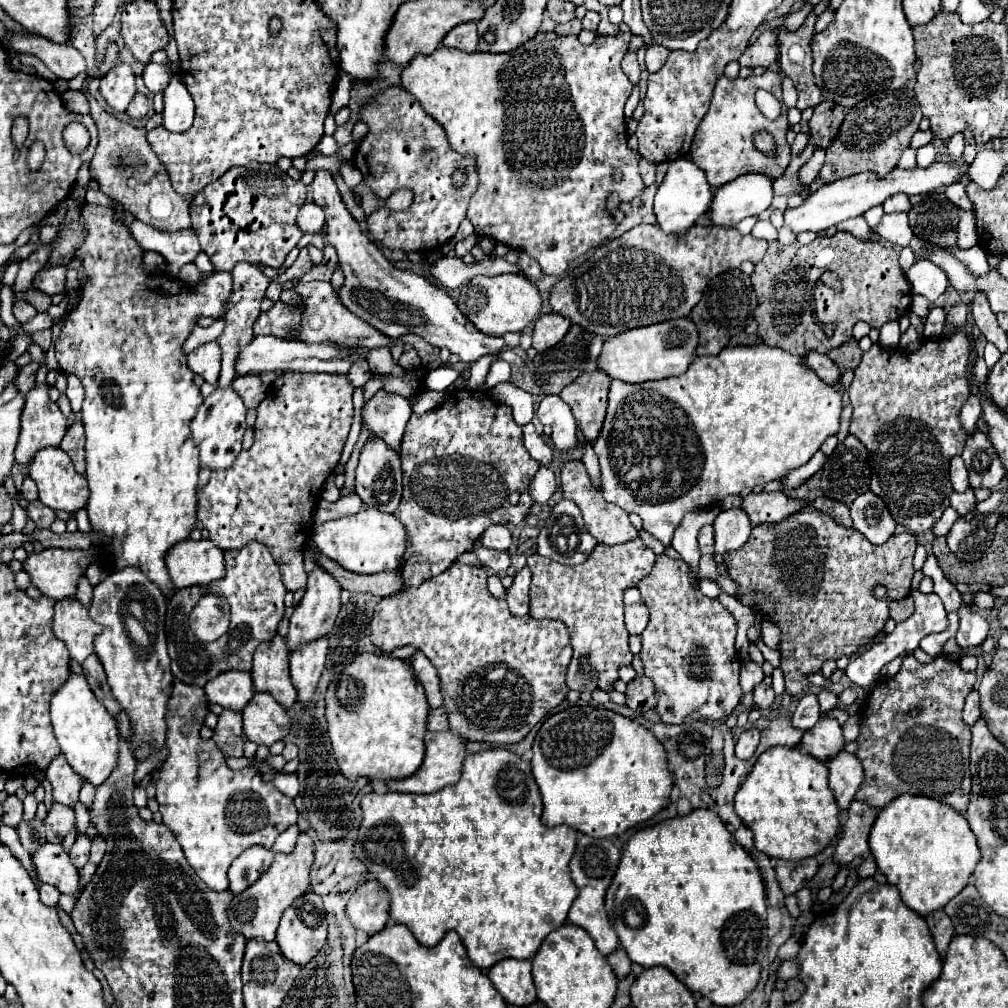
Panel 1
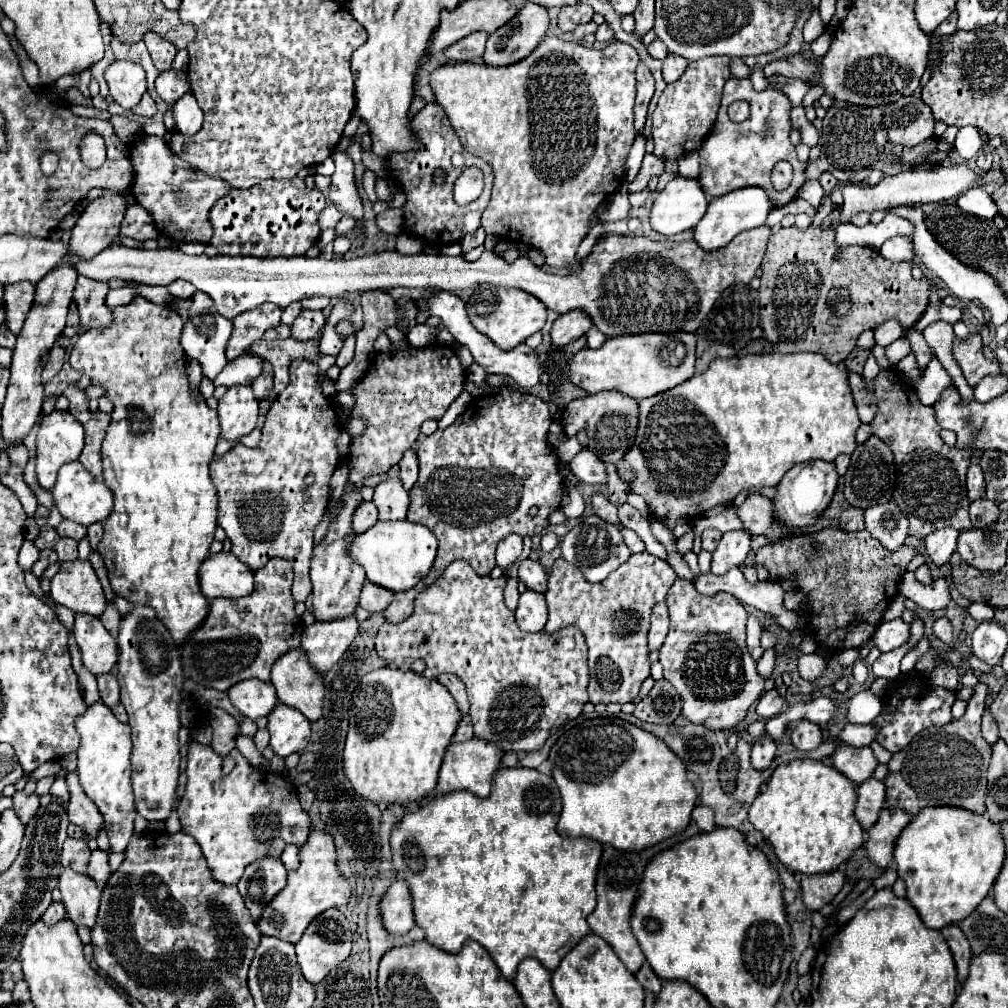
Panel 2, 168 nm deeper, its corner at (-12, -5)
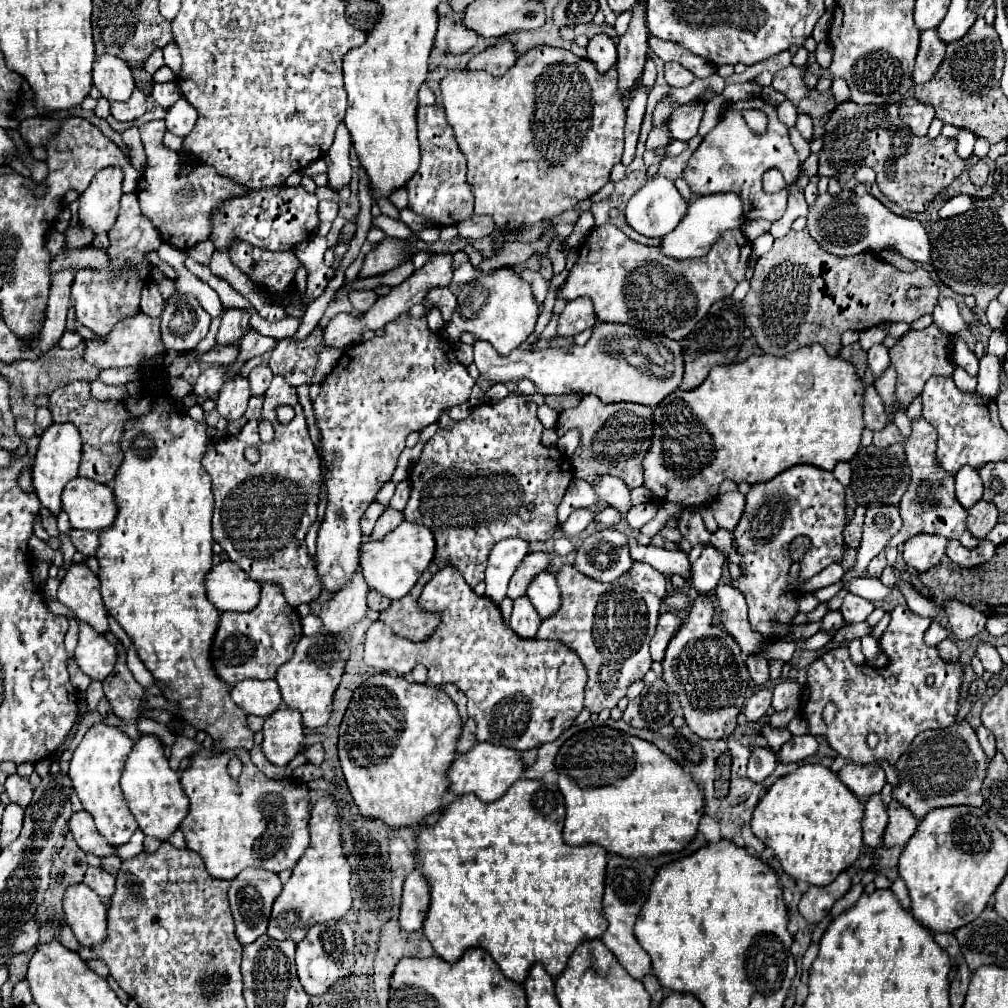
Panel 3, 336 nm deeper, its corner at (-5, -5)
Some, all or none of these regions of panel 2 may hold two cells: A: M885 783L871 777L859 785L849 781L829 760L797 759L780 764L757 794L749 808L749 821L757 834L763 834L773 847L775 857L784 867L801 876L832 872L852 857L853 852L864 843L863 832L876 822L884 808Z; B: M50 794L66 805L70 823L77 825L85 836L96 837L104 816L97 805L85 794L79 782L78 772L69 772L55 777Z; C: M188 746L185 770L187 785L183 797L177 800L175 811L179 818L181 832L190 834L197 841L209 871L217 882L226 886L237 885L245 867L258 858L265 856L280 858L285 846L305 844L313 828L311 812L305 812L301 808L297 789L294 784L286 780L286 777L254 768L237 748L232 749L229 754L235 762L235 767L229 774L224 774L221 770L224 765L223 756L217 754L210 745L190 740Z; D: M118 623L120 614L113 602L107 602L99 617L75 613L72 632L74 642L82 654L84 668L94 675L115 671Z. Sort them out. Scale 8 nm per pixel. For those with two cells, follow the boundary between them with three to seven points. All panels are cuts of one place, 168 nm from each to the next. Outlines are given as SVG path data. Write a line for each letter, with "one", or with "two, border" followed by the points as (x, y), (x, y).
A: two, border (856, 785), (853, 814), (864, 830)
B: two, border (63, 774), (69, 792), (66, 804)
C: one
D: two, border (98, 617), (101, 623), (115, 637)

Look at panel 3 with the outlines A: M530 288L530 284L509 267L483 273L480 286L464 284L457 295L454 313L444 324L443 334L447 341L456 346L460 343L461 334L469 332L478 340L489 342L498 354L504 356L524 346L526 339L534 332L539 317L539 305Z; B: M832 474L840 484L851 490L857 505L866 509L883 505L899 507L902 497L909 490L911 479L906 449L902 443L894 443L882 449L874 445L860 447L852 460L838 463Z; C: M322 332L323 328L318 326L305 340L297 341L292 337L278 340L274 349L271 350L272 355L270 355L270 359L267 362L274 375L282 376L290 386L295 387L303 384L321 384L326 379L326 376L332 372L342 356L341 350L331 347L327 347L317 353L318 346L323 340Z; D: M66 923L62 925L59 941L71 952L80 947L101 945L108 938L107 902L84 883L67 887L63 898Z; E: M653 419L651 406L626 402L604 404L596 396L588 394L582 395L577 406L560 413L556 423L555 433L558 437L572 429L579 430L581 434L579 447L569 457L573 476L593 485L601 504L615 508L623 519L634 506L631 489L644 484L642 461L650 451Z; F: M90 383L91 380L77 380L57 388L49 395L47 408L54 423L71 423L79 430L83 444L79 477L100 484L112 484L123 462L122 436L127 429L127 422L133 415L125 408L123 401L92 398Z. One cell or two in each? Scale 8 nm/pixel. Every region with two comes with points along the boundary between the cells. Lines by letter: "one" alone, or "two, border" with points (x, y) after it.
A: one
B: two, border (849, 462), (852, 471), (852, 480), (849, 487)
C: two, border (318, 353), (317, 362), (313, 368), (313, 374), (307, 381), (308, 383)
D: two, border (67, 922), (73, 936), (81, 946)
E: two, border (593, 485), (602, 476), (611, 474), (619, 477), (630, 489)
F: one

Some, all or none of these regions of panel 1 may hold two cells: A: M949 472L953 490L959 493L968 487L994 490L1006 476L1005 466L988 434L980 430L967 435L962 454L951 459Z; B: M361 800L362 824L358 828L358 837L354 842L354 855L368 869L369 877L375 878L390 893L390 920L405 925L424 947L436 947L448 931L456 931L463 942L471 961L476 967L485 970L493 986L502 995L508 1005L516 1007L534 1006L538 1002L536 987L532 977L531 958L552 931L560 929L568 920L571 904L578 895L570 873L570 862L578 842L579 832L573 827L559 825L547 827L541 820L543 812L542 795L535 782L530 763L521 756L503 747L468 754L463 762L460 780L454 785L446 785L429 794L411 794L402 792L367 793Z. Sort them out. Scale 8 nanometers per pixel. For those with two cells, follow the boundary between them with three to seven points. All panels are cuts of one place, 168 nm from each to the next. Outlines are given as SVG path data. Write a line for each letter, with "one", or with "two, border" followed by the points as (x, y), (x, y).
A: two, border (959, 456), (963, 459), (970, 486)
B: two, border (529, 960), (511, 957), (502, 958), (495, 962), (486, 972)

